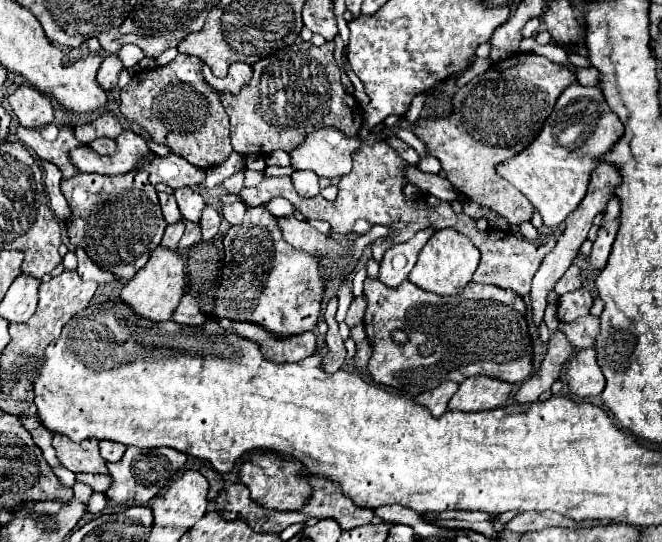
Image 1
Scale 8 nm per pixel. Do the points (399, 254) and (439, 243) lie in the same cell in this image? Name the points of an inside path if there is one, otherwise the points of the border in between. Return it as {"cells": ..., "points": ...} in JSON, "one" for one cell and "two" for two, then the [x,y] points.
{"cells":"two","points":[[408,280],[409,273],[417,264],[421,249],[423,249],[436,231]]}

